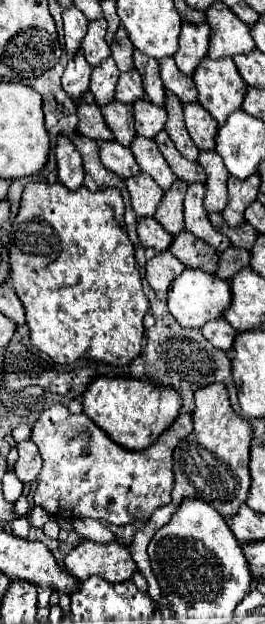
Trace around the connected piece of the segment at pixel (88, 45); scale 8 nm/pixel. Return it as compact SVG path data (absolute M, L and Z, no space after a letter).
M104 18L94 20L94 22L88 24L88 34L82 40L82 54L84 54L86 62L92 68L100 66L102 58L110 56L110 46L104 40L104 34L106 34L106 22L104 22Z

